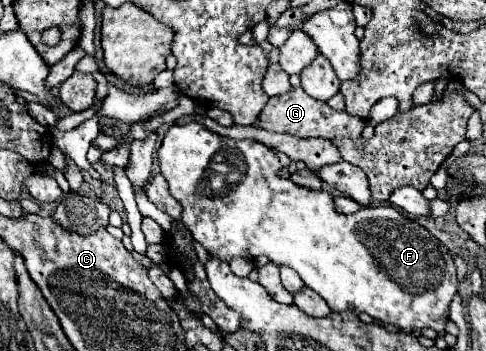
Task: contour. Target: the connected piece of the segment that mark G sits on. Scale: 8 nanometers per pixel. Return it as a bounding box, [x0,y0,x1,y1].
[256,88,366,140]

